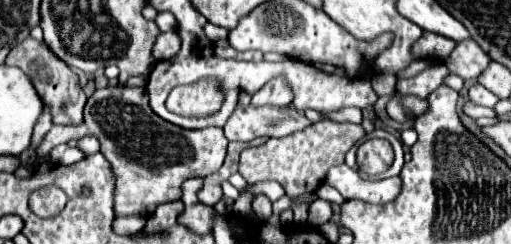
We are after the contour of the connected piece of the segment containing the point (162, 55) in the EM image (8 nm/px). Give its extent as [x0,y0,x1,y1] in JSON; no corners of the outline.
[152,32,180,62]

